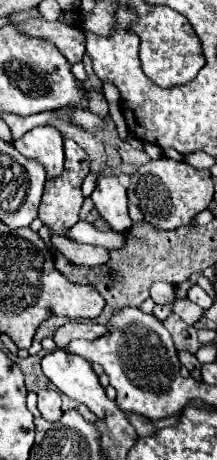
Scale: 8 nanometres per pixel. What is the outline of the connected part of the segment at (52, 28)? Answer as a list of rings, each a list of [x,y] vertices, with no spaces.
[[[28,19],[18,25],[20,31],[34,37],[52,39],[62,55],[68,59],[70,65],[80,63],[84,55],[84,31],[74,25],[64,25],[60,21],[46,21],[46,19]]]

